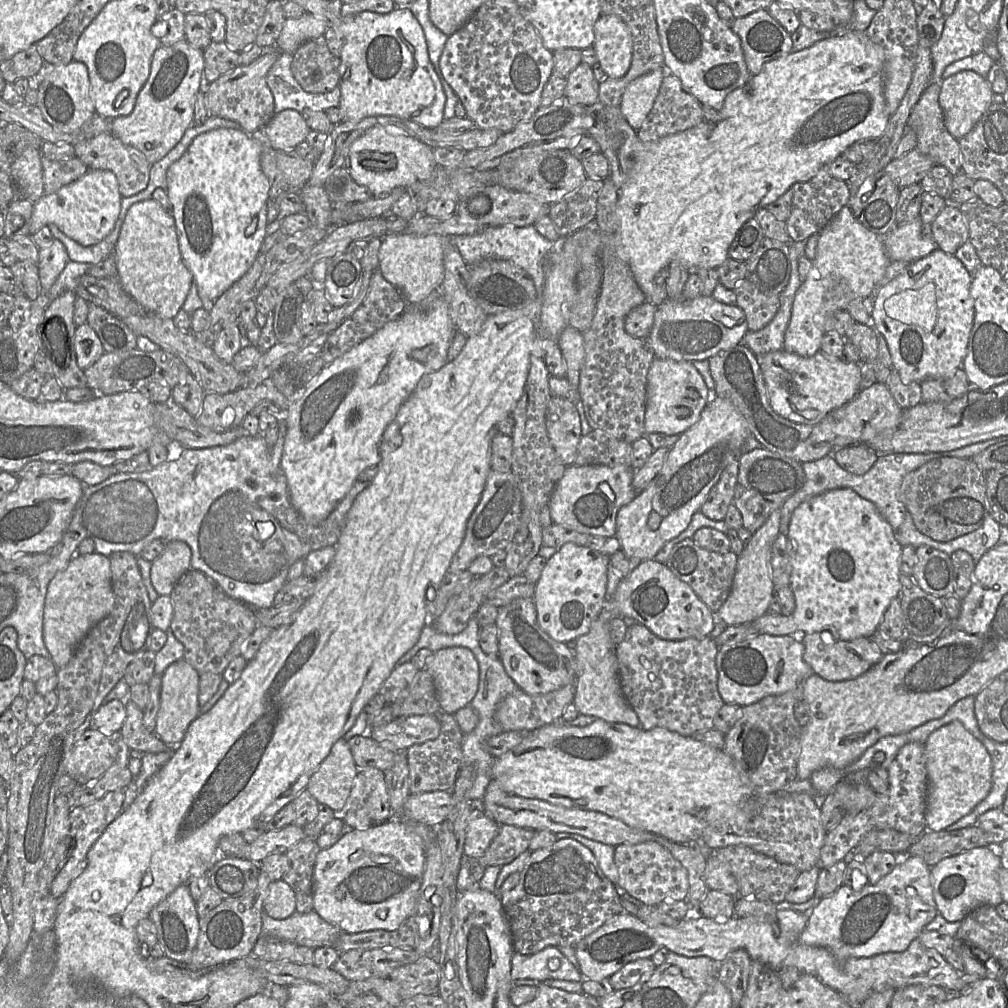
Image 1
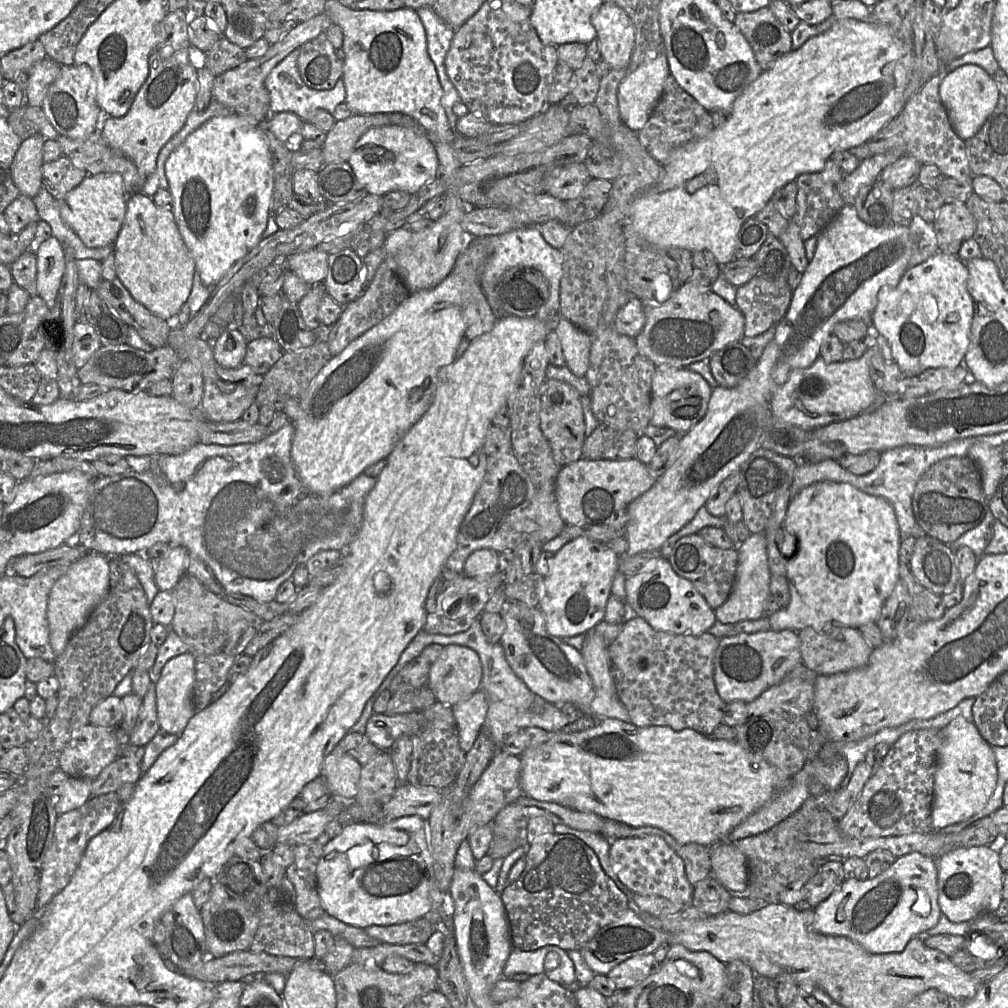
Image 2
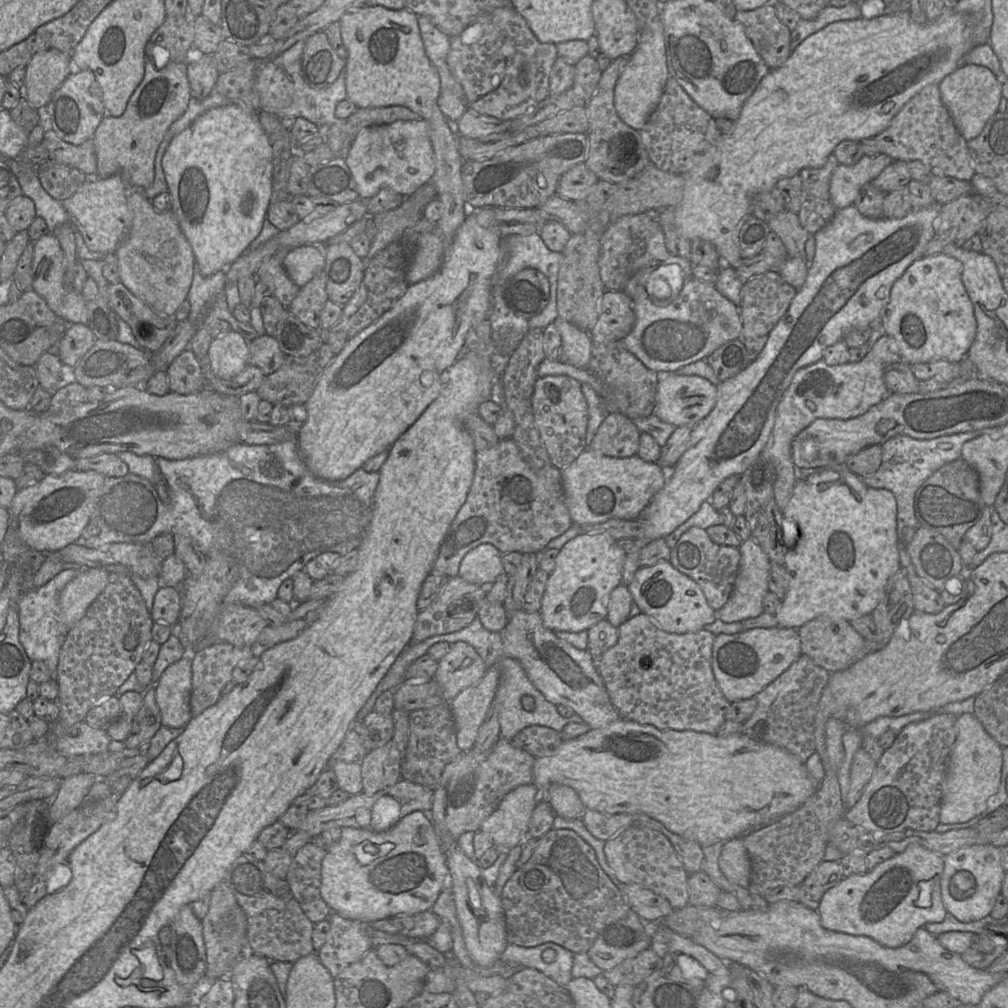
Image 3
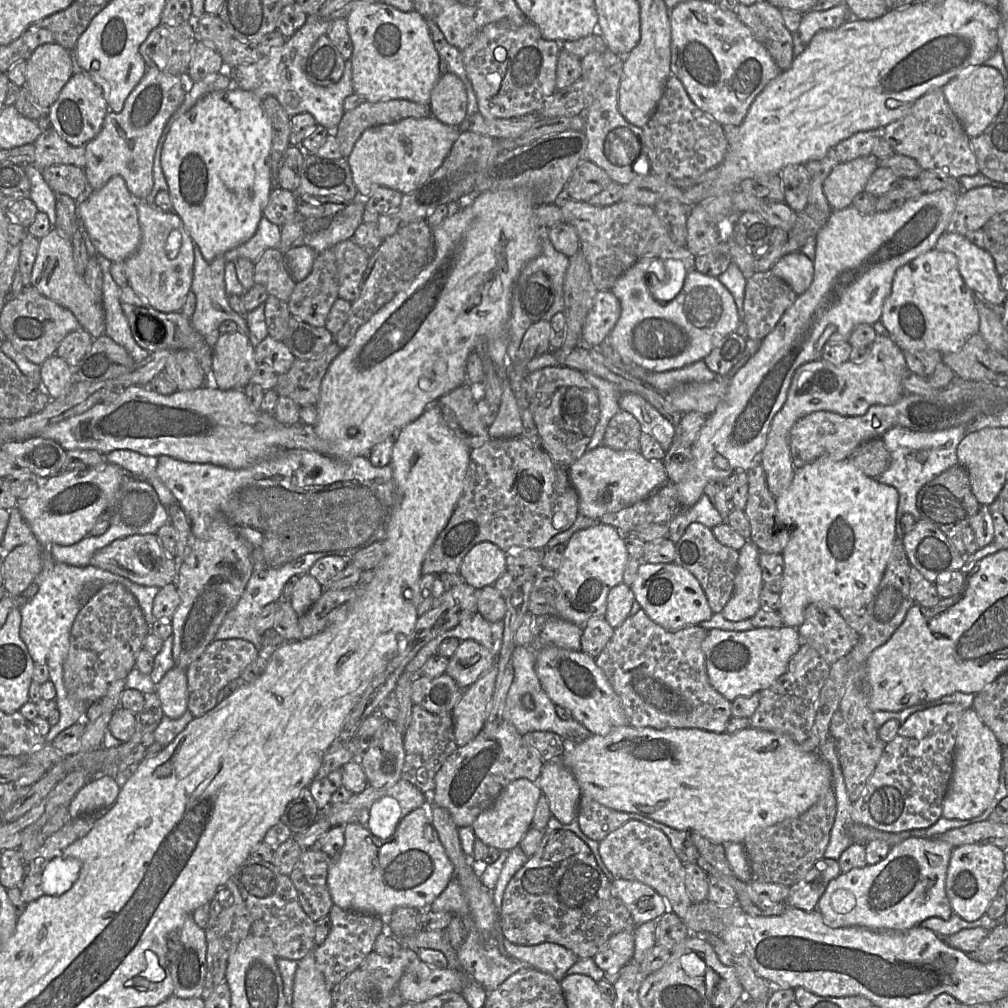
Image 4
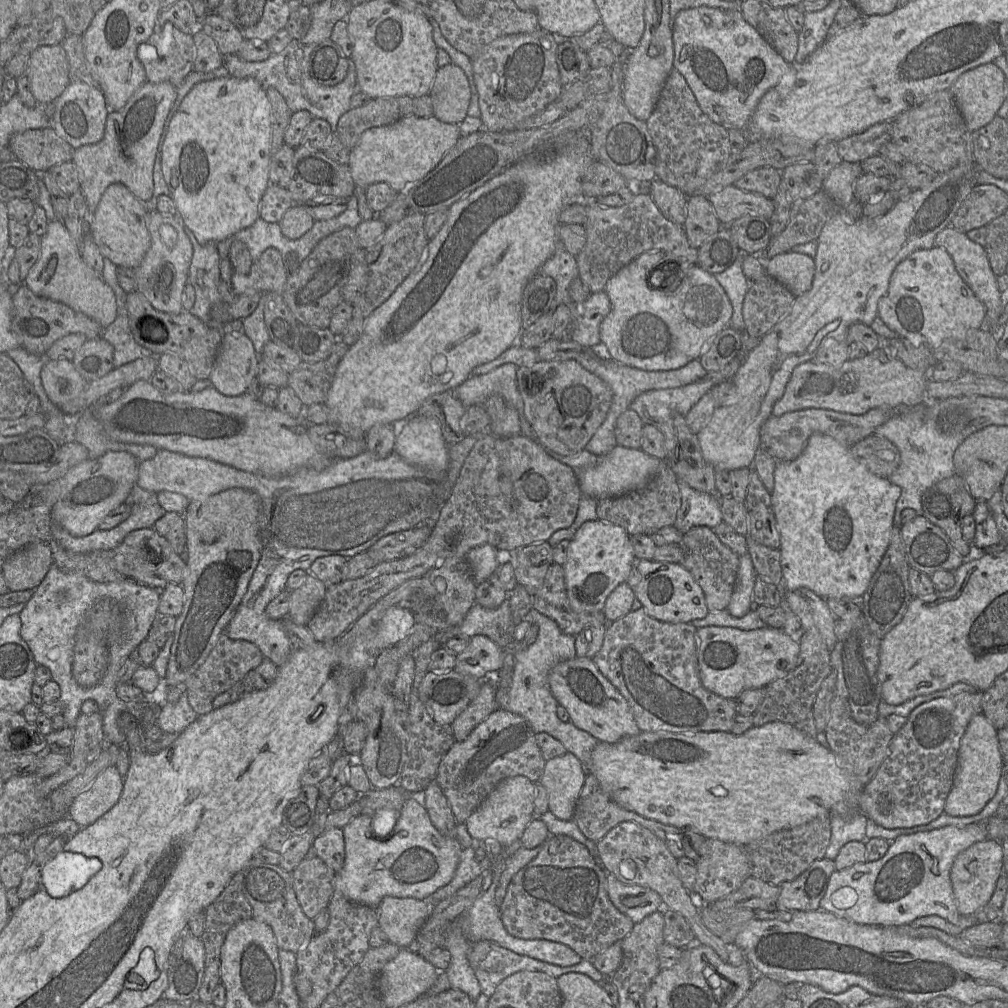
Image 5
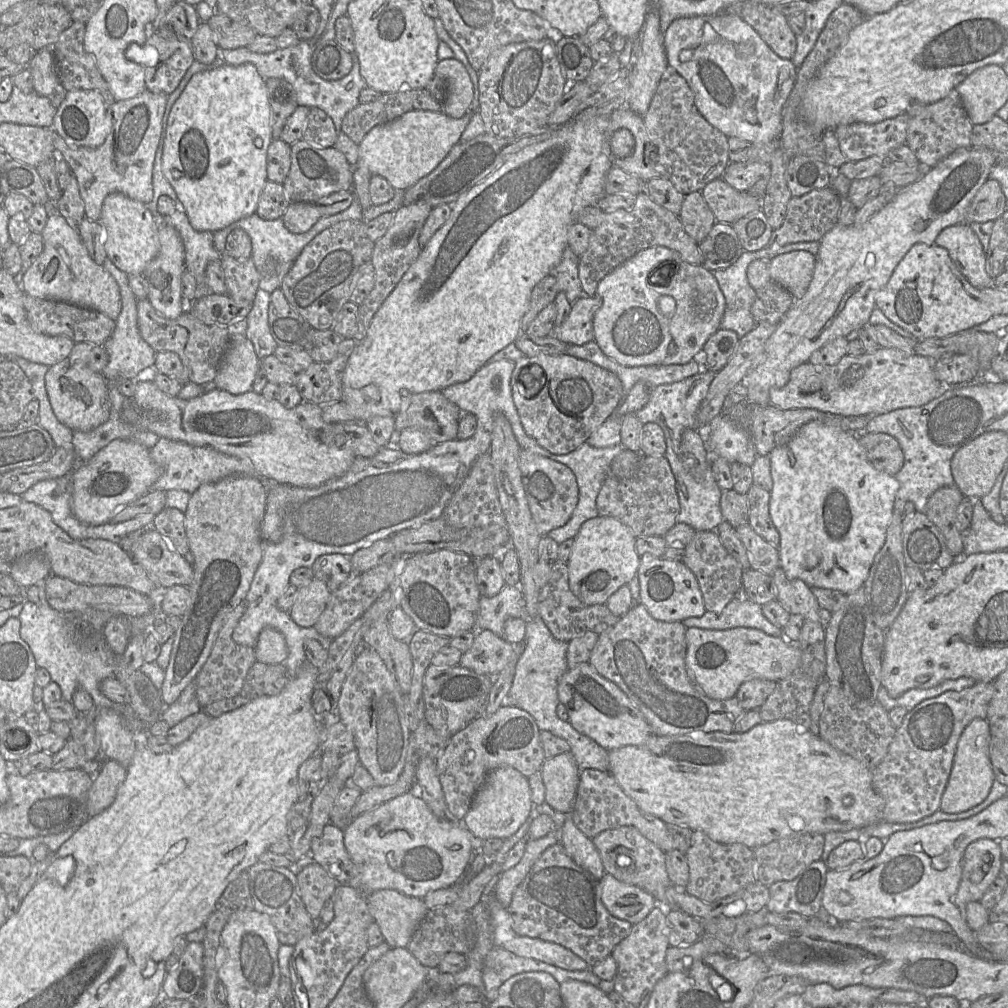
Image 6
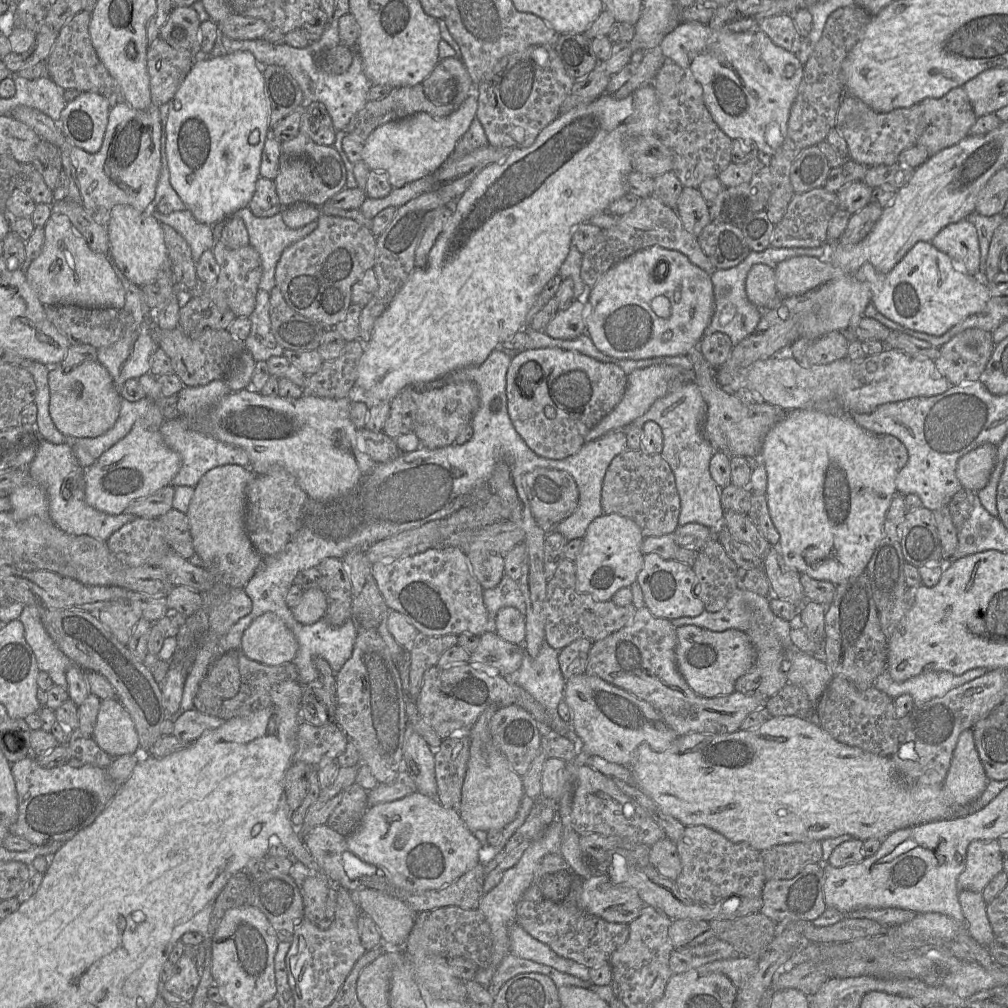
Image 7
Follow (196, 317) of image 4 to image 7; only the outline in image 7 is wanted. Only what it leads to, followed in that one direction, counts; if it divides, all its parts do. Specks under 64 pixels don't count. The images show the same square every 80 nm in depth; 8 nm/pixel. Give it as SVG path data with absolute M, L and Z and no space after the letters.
M189 210L173 211L168 215L160 214L158 211L151 214L161 224L174 228L186 240L195 263L199 261L203 252L213 249L212 226L197 221Z

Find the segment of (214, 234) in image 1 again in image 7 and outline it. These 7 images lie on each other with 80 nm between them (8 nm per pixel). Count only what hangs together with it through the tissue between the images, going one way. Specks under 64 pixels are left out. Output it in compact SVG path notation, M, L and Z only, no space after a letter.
M237 51L234 53L225 53L213 59L193 63L175 96L167 105L168 119L166 123L165 149L170 173L170 184L186 205L186 210L189 210L197 221L212 226L221 220L228 219L236 211L248 207L255 192L256 182L260 177L262 150L265 141L271 136L268 123L268 100L265 94L264 78L260 71L260 65L257 63L253 54L249 51Z

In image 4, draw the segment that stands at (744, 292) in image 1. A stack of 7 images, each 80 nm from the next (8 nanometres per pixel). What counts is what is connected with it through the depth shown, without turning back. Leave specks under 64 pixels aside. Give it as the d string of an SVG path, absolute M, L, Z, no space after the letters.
M771 270L755 272L745 286L741 333L747 339L764 339L797 297Z

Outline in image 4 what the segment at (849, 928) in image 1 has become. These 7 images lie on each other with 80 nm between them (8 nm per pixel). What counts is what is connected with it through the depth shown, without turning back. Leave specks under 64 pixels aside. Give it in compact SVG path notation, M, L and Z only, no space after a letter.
M907 838L892 846L881 862L854 868L832 879L817 910L831 928L859 926L873 930L907 930L932 917L947 921L953 914L945 889L953 850L951 844L939 838Z

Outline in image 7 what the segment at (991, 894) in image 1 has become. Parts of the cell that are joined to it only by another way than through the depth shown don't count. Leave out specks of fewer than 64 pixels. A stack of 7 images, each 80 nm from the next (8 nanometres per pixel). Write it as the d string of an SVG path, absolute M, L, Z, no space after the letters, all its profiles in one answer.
M974 840L966 853L965 868L958 876L958 894L962 890L982 893L986 885L1003 872L999 840Z

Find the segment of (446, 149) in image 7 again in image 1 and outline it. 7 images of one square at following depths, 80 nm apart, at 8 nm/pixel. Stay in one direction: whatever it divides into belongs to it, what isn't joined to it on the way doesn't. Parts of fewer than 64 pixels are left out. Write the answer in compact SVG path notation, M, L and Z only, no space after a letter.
M375 125L351 144L346 168L359 185L367 187L374 196L379 196L395 187L408 187L417 181L427 180L438 166L430 146L403 130Z

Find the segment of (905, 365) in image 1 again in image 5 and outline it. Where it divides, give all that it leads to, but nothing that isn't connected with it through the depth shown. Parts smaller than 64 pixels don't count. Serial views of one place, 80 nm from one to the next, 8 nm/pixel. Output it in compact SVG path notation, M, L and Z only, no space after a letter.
M934 246L911 253L895 267L887 292L878 300L878 316L888 328L914 346L936 348L949 339L982 328L985 305L958 274L944 247Z

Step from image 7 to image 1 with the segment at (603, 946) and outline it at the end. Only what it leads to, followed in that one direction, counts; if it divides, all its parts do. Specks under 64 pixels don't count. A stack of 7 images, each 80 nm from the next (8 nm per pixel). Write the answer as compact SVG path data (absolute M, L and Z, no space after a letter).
M572 838L557 839L552 845L531 852L517 885L500 896L509 919L514 952L531 955L548 947L575 947L605 922L623 912L619 889L603 874L594 854Z

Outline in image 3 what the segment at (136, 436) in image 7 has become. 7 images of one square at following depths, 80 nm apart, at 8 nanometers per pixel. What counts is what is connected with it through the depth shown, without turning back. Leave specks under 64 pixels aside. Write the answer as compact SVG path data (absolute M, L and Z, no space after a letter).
M69 470L62 474L46 475L38 483L17 491L9 508L9 525L33 550L43 553L59 551L81 538L105 479L94 470Z

